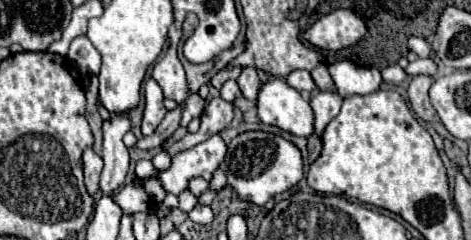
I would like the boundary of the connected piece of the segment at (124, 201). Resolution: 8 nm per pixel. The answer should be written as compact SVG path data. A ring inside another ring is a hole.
M130 182L124 188L120 188L120 192L114 194L114 200L116 200L118 206L122 206L124 212L136 214L136 212L146 210L150 198L146 196L146 190L144 188L134 188L132 182Z

